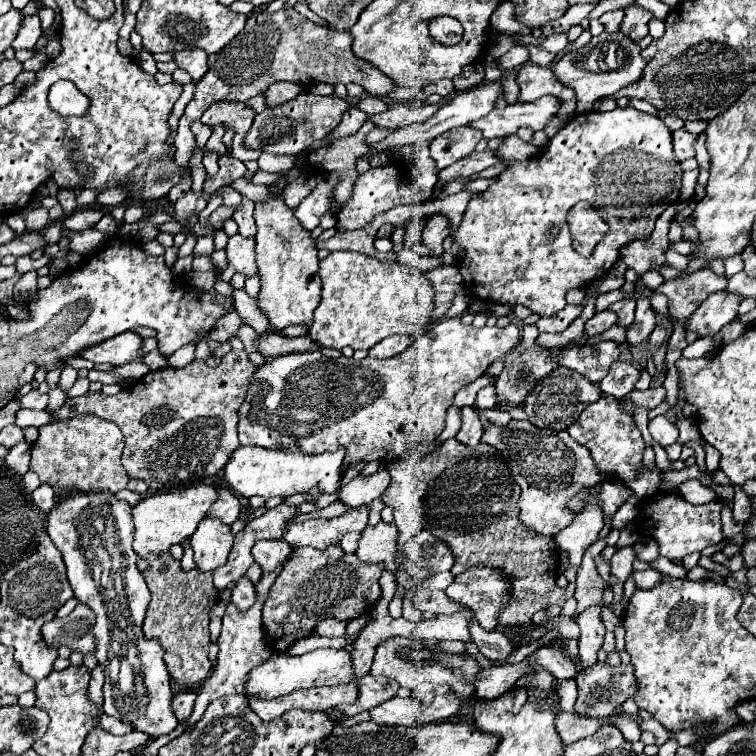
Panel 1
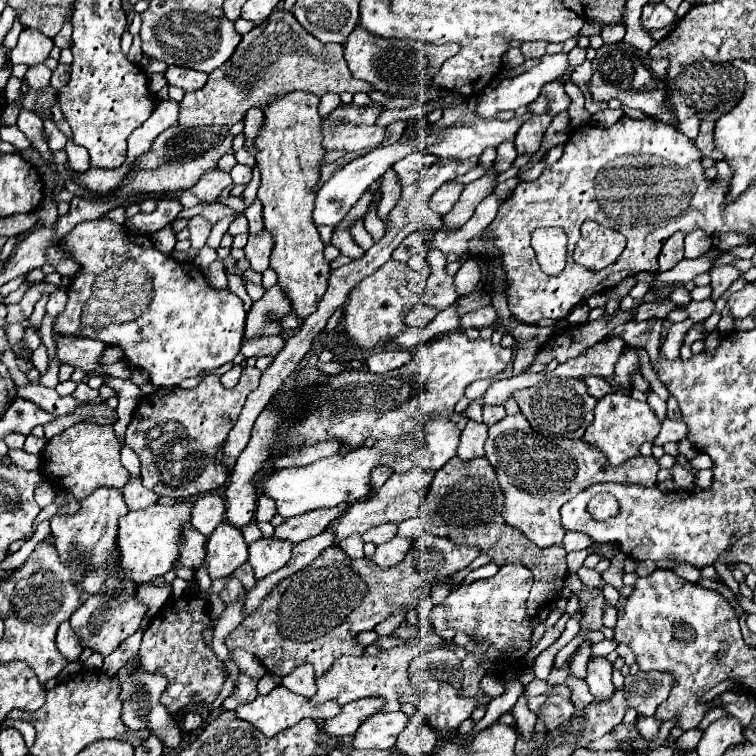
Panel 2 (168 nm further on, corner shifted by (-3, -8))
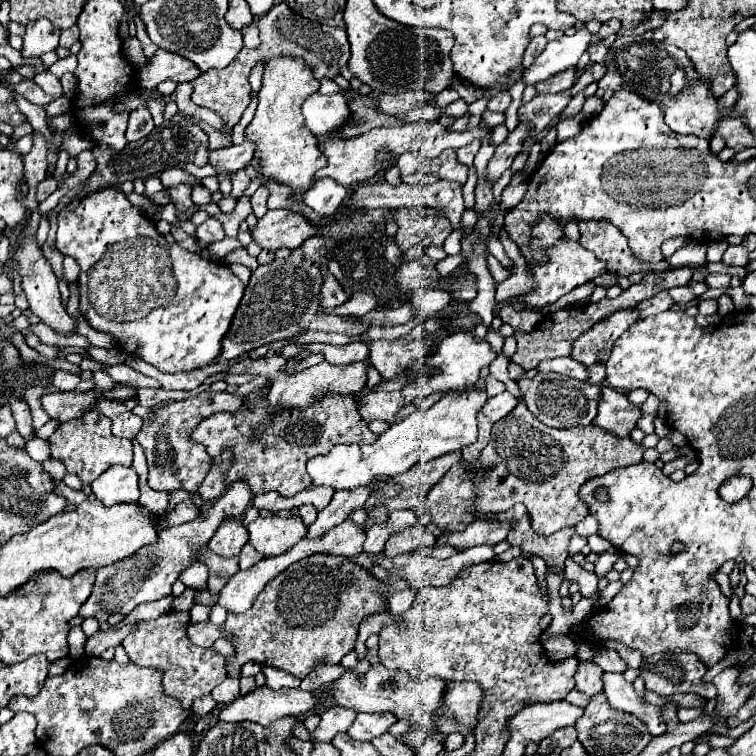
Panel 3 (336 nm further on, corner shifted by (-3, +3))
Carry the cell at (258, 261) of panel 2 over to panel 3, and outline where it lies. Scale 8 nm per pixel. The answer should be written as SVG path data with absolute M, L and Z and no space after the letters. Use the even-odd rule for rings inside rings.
M289 209L267 211L251 231L253 241L267 251L277 251L281 247L295 249L315 233L319 233L317 225L313 227L311 221Z

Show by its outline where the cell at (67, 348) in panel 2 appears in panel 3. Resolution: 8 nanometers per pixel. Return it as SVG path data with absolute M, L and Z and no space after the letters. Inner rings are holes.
M25 239L23 245L21 245L21 251L19 251L19 257L17 257L17 263L19 263L19 273L23 277L23 291L27 295L27 301L29 301L29 309L45 323L49 325L57 335L73 335L77 333L77 321L65 311L63 303L61 303L61 293L57 289L57 277L55 273L51 271L51 265L45 261L41 249L37 247L35 239Z

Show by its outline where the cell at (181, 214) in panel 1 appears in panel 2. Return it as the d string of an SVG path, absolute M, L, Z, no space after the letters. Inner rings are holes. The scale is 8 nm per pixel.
M215 166L213 170L205 172L201 176L201 180L191 190L201 198L201 202L213 202L221 194L221 190L229 188L231 184L233 184L231 182L231 174L229 172L223 172L223 170L219 170Z

